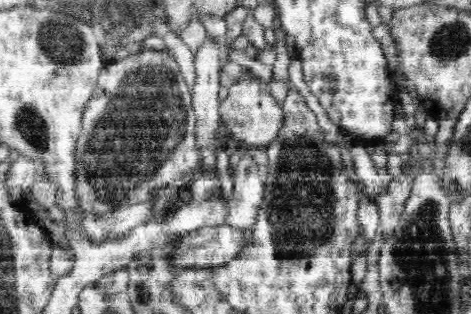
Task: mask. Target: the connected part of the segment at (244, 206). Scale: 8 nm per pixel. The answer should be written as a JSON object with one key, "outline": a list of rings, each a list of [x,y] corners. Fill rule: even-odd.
{"outline":[[[250,154],[240,157],[233,175],[233,190],[226,223],[232,228],[250,229],[261,209],[265,181],[260,180],[258,165]]]}

